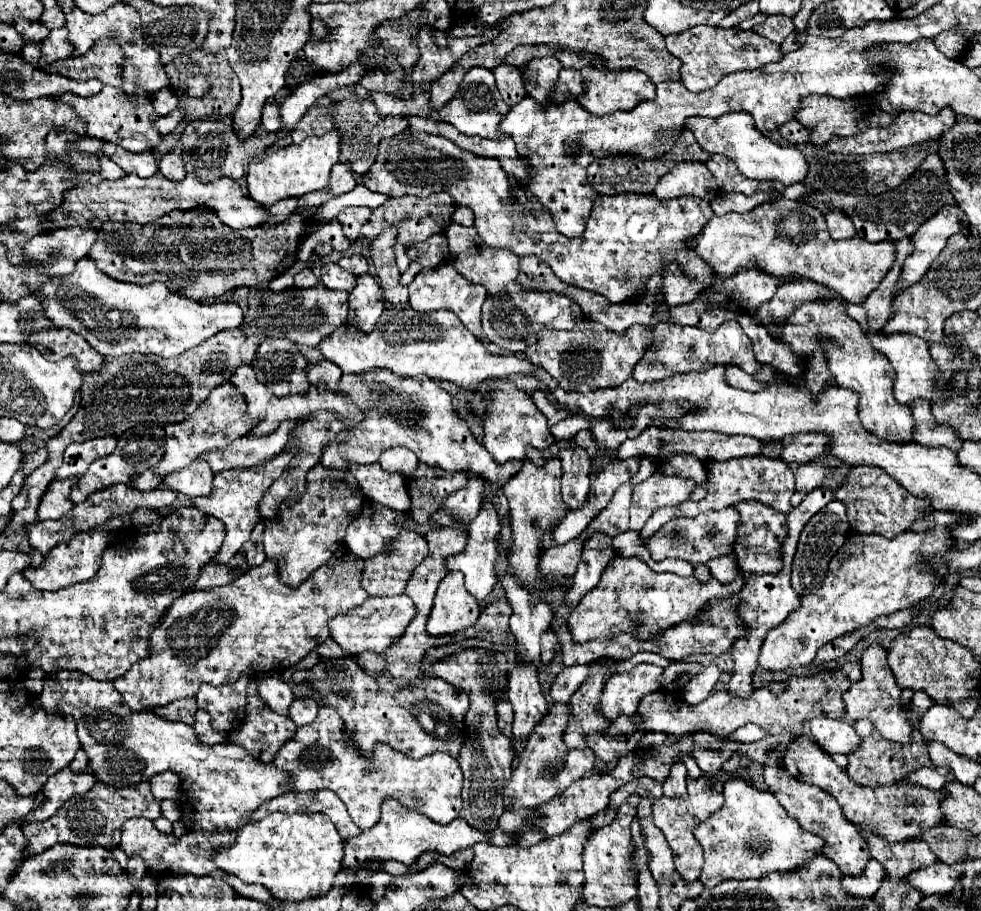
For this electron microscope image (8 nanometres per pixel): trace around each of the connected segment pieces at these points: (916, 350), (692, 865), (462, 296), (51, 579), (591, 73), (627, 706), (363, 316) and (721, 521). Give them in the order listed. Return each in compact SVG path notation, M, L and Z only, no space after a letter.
M870 332L870 342L876 346L876 350L884 352L886 358L892 362L892 368L896 372L896 382L894 382L894 398L900 404L910 404L916 398L926 398L926 400L944 400L946 390L936 386L936 374L938 366L934 364L928 344L916 336L910 334L892 334L892 336L882 336L880 332Z
M718 772L716 776L712 774L702 774L700 778L690 778L686 776L686 784L688 784L688 796L686 798L668 798L668 796L660 796L654 800L654 824L664 832L672 852L674 852L674 862L676 862L676 870L680 872L682 878L686 880L696 880L700 876L702 870L702 848L698 848L698 842L694 840L694 826L702 820L706 820L710 814L718 812L718 808L722 808L722 782L726 780L726 772Z
M444 264L438 268L424 268L422 272L416 274L416 278L412 280L412 284L408 286L410 292L410 308L418 310L418 312L430 312L430 310L440 310L446 308L450 312L454 312L460 322L476 336L482 338L482 326L480 326L480 308L486 300L486 288L474 282L468 282L462 274L456 272L456 268L452 264Z
M122 514L118 518L110 518L108 524L102 524L100 528L90 530L90 532L82 532L76 538L72 538L70 542L64 542L64 544L52 548L42 566L26 568L22 574L40 590L60 590L60 588L72 586L76 582L84 582L84 580L92 578L98 572L98 568L100 568L102 552L106 548L106 534L114 532L114 530L120 530L120 528L126 528L126 526L130 526L130 514Z
M582 68L582 84L584 84L584 92L582 96L576 96L576 102L586 108L586 112L596 114L596 116L604 116L604 114L612 114L616 110L632 110L638 102L642 100L652 100L656 96L656 88L650 82L650 78L644 72L634 72L634 70L622 70L622 72L600 72L596 68Z
M638 664L634 670L624 674L612 674L600 698L600 716L614 720L622 714L634 714L638 702L646 692L660 690L660 674L664 670L652 664Z
M362 274L356 276L358 284L350 290L348 302L350 302L350 314L348 314L348 324L358 326L364 332L370 332L382 310L384 310L384 296L380 286L374 282L374 278L370 274Z
M730 506L724 510L710 510L702 512L694 518L674 518L668 524L662 526L662 532L658 536L650 536L646 542L648 552L652 554L654 560L664 560L664 558L686 558L692 564L700 562L706 564L710 558L730 554L734 552L734 540L736 540L736 526L738 526L738 512Z

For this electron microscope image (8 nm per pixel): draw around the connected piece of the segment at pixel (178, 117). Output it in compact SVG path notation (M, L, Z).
M176 108L176 110L170 112L168 116L160 116L160 118L154 122L154 128L158 128L158 132L162 132L162 134L166 136L166 134L174 132L174 130L180 126L182 120L184 120L184 112L182 112L180 108Z

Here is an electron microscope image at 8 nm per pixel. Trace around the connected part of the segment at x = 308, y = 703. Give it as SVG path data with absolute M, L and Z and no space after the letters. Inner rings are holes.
M294 700L288 708L288 716L294 720L296 726L312 724L318 714L318 704L314 700Z

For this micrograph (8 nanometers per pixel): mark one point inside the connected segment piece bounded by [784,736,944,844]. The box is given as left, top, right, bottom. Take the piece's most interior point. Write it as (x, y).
(898, 811)

